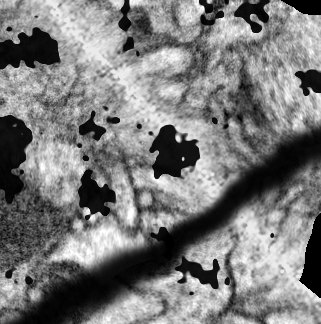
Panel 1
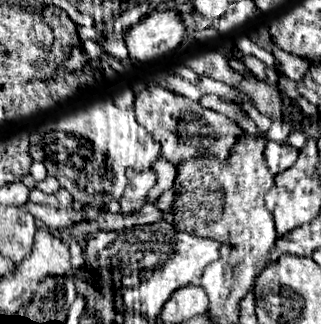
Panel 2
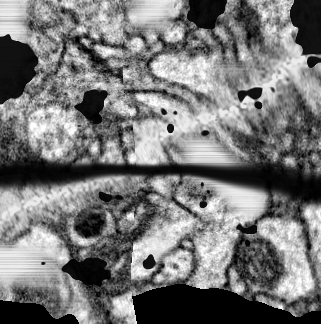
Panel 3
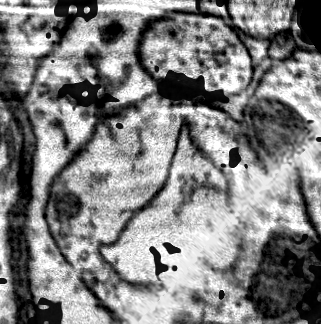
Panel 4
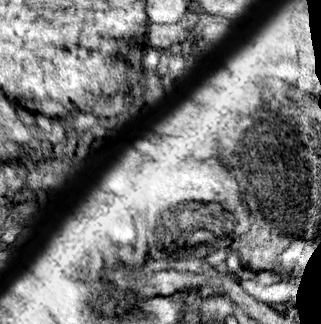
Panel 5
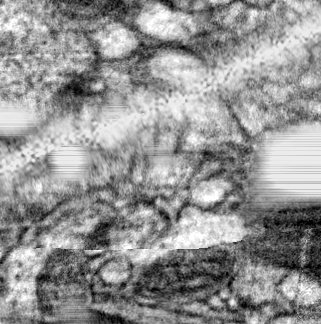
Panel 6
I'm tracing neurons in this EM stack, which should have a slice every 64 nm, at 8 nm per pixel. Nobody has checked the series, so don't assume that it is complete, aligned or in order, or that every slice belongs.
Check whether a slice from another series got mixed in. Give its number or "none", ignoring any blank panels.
4

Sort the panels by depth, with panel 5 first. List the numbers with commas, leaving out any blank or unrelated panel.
5, 6, 2, 1, 3

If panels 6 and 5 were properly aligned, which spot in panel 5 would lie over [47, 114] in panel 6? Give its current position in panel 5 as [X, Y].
[92, 94]

